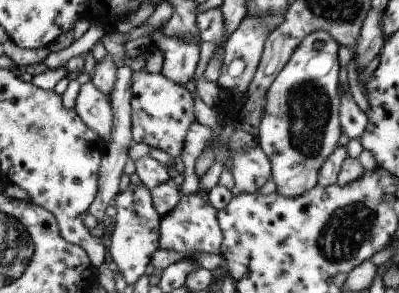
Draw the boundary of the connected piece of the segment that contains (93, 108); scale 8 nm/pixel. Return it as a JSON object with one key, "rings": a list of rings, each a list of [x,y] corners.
{"rings":[[[89,81],[81,89],[76,110],[100,137],[110,140],[115,128],[115,112],[110,95]]]}

